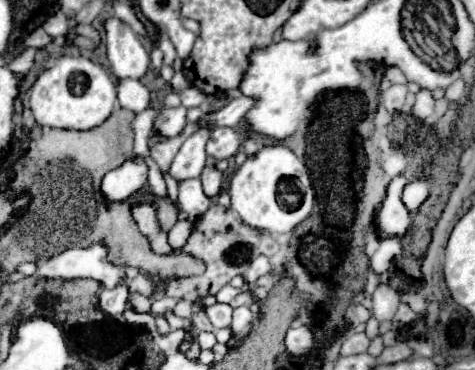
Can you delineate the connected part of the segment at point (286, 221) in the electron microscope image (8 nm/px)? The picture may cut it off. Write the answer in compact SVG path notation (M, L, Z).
M284 143L266 145L258 149L256 155L248 157L236 169L228 193L232 197L232 209L246 225L270 233L290 233L310 215L316 199L304 161L300 161Z

